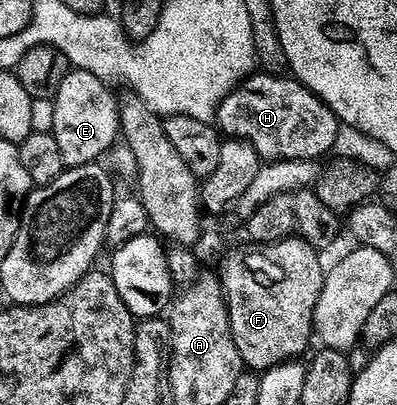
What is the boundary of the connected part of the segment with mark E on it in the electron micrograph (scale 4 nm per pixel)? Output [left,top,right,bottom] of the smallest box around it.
[51,68,120,168]

